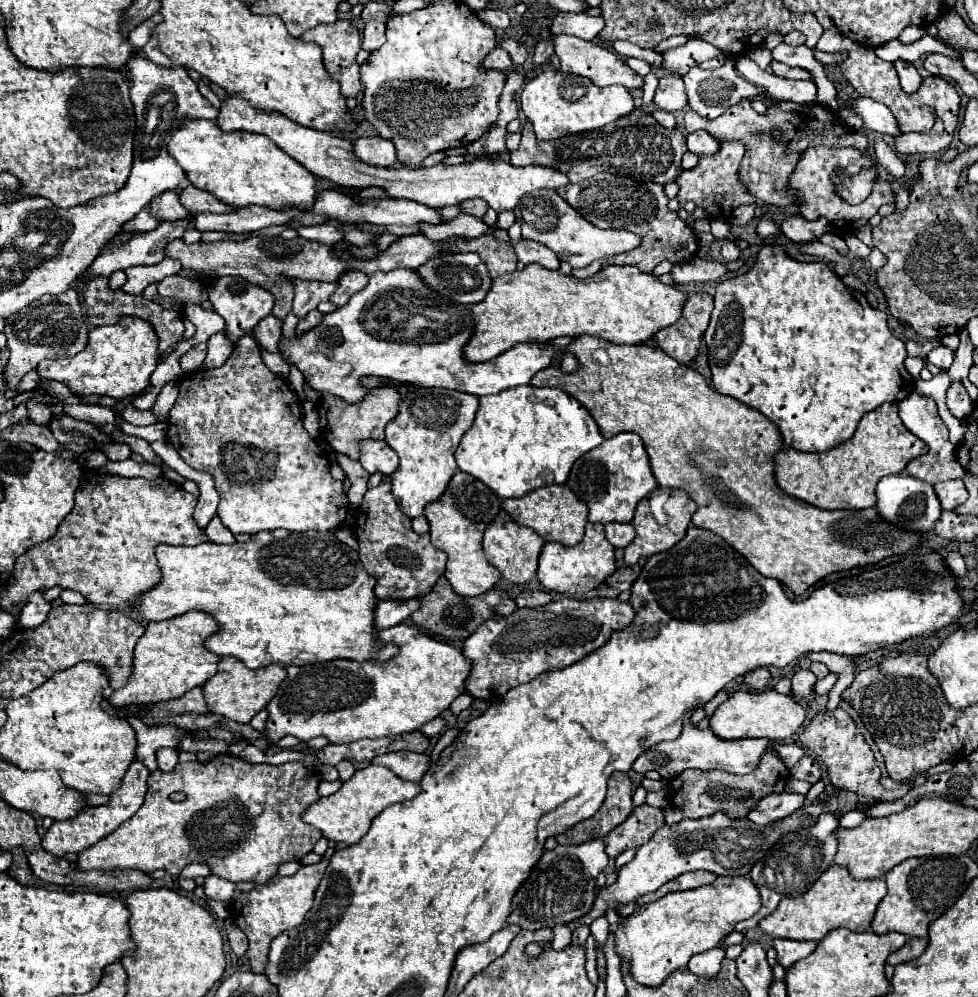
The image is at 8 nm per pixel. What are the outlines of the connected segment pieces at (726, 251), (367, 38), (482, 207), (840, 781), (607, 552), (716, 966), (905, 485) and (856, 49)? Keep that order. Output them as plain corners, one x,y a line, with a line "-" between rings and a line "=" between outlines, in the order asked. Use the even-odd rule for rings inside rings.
725,241
723,247
721,247
721,255
723,259
729,263
729,261
737,261
739,259
739,247
735,241
=
365,23
363,49
375,51
385,43
385,23
=
467,199
467,201
459,203
459,209
461,209
461,213
469,213
469,215
473,215
477,219
483,219
489,205
483,199
=
839,707
833,711
827,711
827,709
819,711
811,719
811,723
803,729
803,733
799,735
799,741
803,747
809,749
809,753
813,753
819,761
823,761
823,765
827,767
827,777
833,787
839,787
857,795
873,797
877,801
895,801
895,799
901,799
909,791
908,785
901,785
896,790
881,787
881,771
877,767
870,746
865,743
865,737
859,735
857,725
851,719
851,715
-
839,743
841,743
841,753
839,753
=
587,523
585,537
575,547
565,547
561,543
545,543
539,555
537,579
547,591
557,591
569,597
583,597
599,583
603,583
615,571
615,547
605,539
601,523
=
715,947
713,951
705,951
699,955
693,955
689,961
689,971
699,977
715,977
721,971
721,961
725,957
725,951
721,947
=
903,473
887,475
887,477
879,479
875,509
883,521
887,521
895,527
901,527
905,531
911,531
911,533
931,531
933,525
937,523
937,519
941,517
941,505
939,505
939,499
933,491
933,487
921,479
907,477
=
835,27
825,31
817,43
817,49
819,51
825,51
825,53
847,53
847,59
837,63
837,67
841,69
843,77
847,79
847,83
859,93
859,95
865,95
865,97
871,97
883,105
887,105
893,113
893,117
897,119
897,125
903,133
909,133
909,131
917,131
917,133
927,133
931,131
933,127
933,121
935,121
935,115
939,115
945,123
945,131
947,133
953,133
959,125
959,93
957,89
947,83
945,79
941,77
925,77
919,85
919,89
915,93
905,93
899,85
899,77
893,69
891,63
879,59
873,49
869,47
863,47
847,37
843,37

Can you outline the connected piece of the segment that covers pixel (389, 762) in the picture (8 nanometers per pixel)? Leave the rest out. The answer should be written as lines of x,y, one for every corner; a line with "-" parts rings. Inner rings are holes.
399,751
399,753
385,753
373,759
373,763
391,769
395,775
399,775
405,781
419,781
427,771
429,757
423,753

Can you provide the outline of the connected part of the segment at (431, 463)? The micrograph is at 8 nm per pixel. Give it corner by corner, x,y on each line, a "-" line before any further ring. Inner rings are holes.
417,389
407,393
399,403
397,417
385,427
385,441
399,455
399,467
389,475
391,493
401,511
409,517
423,515
427,503
435,501
457,471
455,449
475,419
479,399
449,389

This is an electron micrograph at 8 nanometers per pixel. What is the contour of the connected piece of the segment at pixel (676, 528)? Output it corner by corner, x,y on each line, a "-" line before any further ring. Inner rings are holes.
675,491
675,493
671,493
671,509
667,509
669,521
667,521
667,525
659,525
659,523
655,521
655,517
651,515
649,497
641,499
639,505
637,505
635,517
633,517
633,527
635,527
635,531
637,531
637,535
635,535
635,539
625,547
625,557
623,557
625,563
627,563
627,565
635,565
641,557
651,557
651,555
655,555
655,553
667,551
667,549
671,549
673,545
677,545
677,543
685,537
685,531
687,531
687,527
689,527
689,523
691,523
691,515
693,515
695,511
697,511
695,501
689,499
685,491

